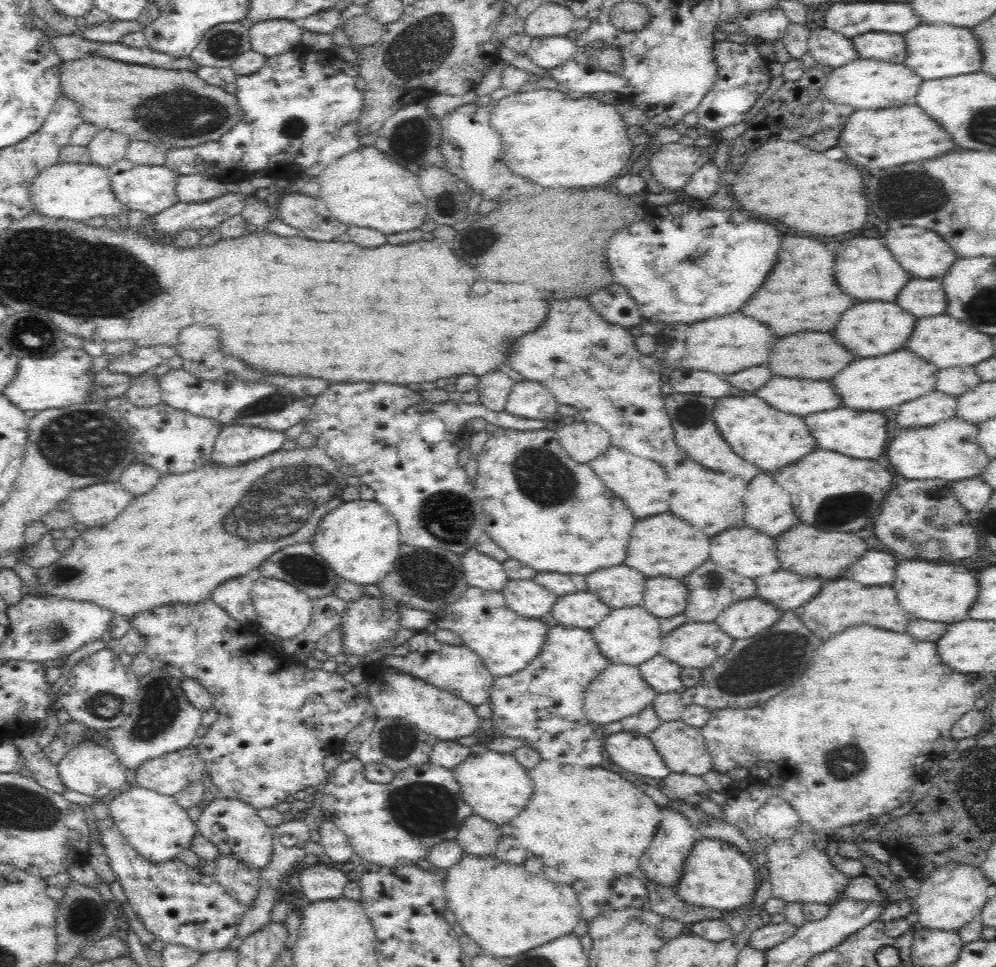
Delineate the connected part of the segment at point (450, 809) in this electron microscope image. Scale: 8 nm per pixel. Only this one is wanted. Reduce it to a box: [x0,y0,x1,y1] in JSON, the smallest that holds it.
[322,756,472,868]

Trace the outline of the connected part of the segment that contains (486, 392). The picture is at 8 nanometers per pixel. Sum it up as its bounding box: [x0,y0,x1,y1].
[476,370,513,411]

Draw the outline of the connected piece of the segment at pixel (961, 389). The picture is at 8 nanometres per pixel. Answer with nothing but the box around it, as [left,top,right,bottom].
[936,365,980,397]

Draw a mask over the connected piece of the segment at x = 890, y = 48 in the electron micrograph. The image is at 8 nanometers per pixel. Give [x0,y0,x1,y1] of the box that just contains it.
[850,32,906,64]

